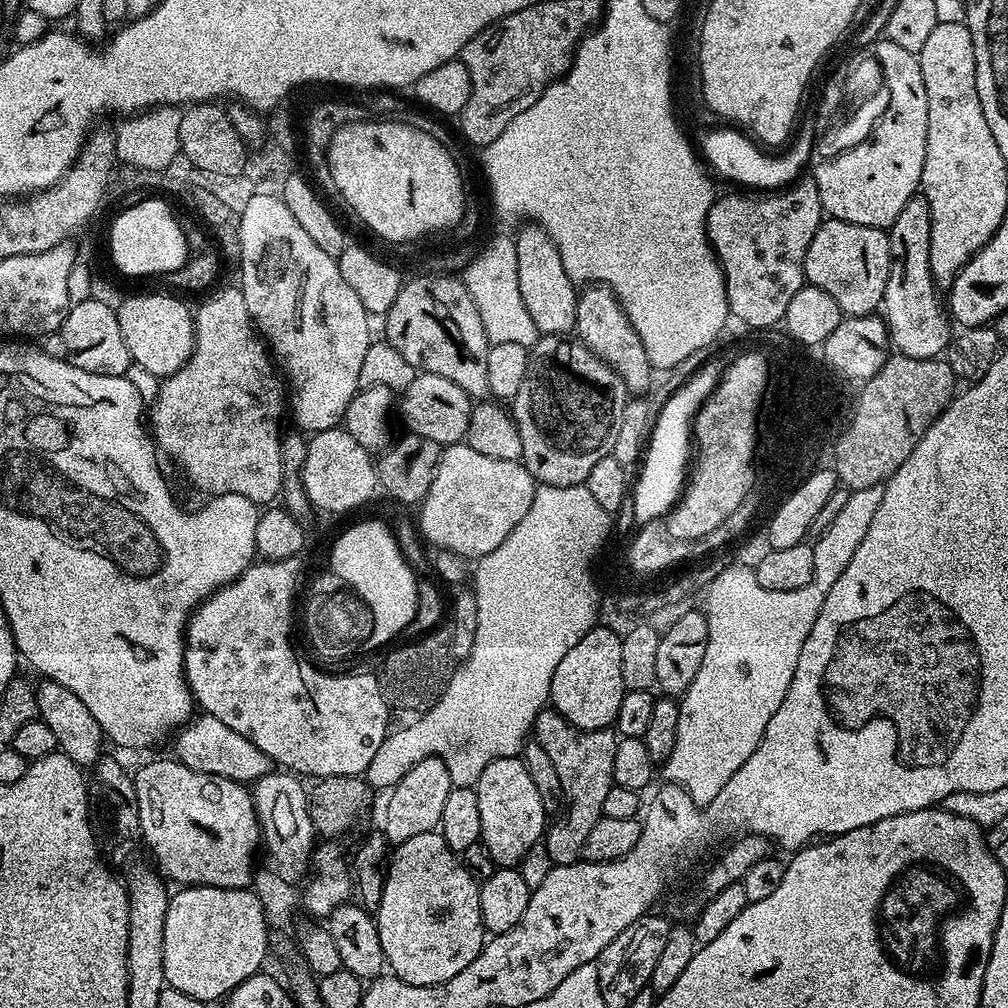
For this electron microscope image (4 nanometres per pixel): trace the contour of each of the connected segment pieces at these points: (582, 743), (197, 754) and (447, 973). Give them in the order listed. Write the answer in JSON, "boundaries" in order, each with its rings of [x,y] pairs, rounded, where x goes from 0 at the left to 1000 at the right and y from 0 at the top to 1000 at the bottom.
{"boundaries":[[[[547,700],[540,701],[538,705],[533,708],[532,717],[530,719],[530,734],[535,737],[540,744],[542,744],[542,746],[546,750],[547,755],[550,756],[550,761],[554,766],[555,775],[558,778],[558,784],[560,785],[558,809],[555,812],[552,812],[557,812],[557,813],[552,813],[549,815],[549,817],[547,814],[546,820],[543,822],[542,828],[538,833],[538,841],[541,841],[541,843],[544,844],[544,849],[546,852],[548,852],[547,856],[549,858],[570,857],[576,852],[576,850],[578,850],[579,840],[581,839],[581,831],[583,830],[583,828],[585,828],[585,823],[589,823],[589,815],[593,815],[596,810],[598,810],[599,805],[597,804],[597,799],[601,797],[601,788],[605,788],[605,784],[609,780],[607,776],[607,769],[609,768],[609,744],[611,743],[612,733],[612,727],[601,722],[594,722],[593,724],[589,724],[588,726],[577,724],[573,720],[566,718],[563,713],[560,711],[560,709],[558,709],[558,707],[553,706],[552,703]]],[[[205,708],[195,709],[174,727],[174,753],[188,760],[188,764],[196,764],[200,768],[216,768],[243,780],[260,772],[268,764],[268,755],[248,732],[240,732],[240,728],[232,728],[228,720],[216,716],[216,712]]],[[[436,824],[414,827],[392,838],[383,857],[382,879],[377,897],[371,902],[371,912],[388,967],[404,976],[440,976],[450,970],[450,966],[462,962],[462,958],[466,958],[466,954],[480,943],[482,926],[476,906],[476,877],[465,867],[459,852],[448,844]]]]}

